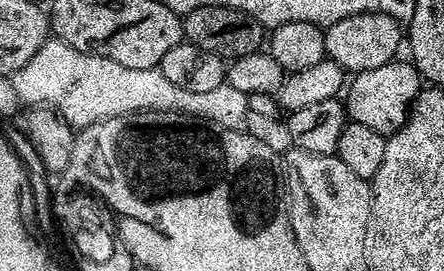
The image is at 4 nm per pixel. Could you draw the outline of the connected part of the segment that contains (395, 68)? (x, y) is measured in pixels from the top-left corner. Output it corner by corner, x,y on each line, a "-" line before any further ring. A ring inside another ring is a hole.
391,61
376,69
357,72
344,91
347,116
353,122
368,125
368,129
376,129
376,133
387,137
396,134
406,124
406,119
410,116
410,106
424,86
424,80
413,62
398,62

